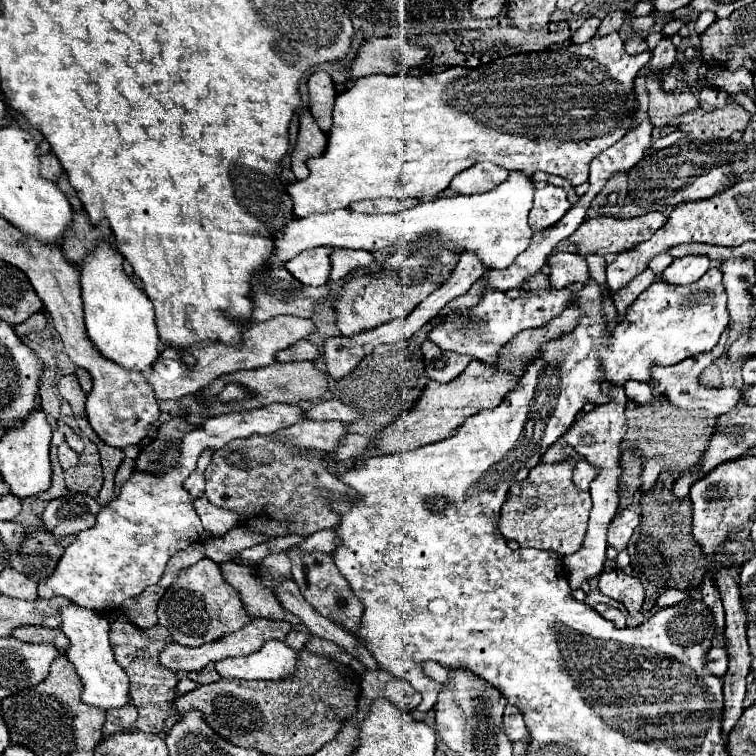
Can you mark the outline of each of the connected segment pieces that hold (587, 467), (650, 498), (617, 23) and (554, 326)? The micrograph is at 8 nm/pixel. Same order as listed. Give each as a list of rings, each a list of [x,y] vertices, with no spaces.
[[[578,459],[576,463],[576,471],[574,471],[574,485],[578,485],[578,489],[588,489],[590,481],[598,475],[598,467],[592,465],[586,459]]]
[[[662,471],[652,489],[642,491],[640,497],[642,519],[628,543],[632,573],[646,585],[646,603],[648,603],[646,611],[654,609],[658,595],[666,589],[698,587],[706,567],[706,557],[702,553],[702,547],[692,537],[692,507],[684,507],[684,499],[678,499],[672,493],[672,483],[678,477],[680,473]]]
[[[616,9],[616,11],[608,13],[608,17],[604,17],[604,19],[602,19],[600,29],[598,29],[598,33],[596,33],[596,35],[598,35],[598,37],[604,37],[606,33],[620,31],[620,27],[622,27],[624,19],[626,19],[626,11],[622,11],[622,9]]]
[[[570,305],[568,309],[564,309],[564,313],[554,317],[546,327],[534,329],[534,331],[526,329],[520,335],[516,335],[502,349],[502,355],[500,355],[502,361],[498,367],[488,367],[488,365],[482,365],[480,361],[470,361],[470,365],[454,381],[448,381],[448,383],[428,381],[428,385],[422,391],[420,401],[416,401],[414,409],[402,413],[396,421],[392,421],[386,429],[382,429],[382,433],[374,435],[374,441],[378,441],[378,449],[374,449],[374,453],[368,453],[368,455],[390,455],[394,451],[398,453],[398,451],[408,451],[408,449],[422,447],[428,443],[436,443],[440,439],[450,437],[450,433],[454,433],[454,429],[458,429],[468,417],[478,415],[484,409],[498,407],[502,397],[520,379],[522,365],[538,357],[538,347],[544,341],[570,333],[578,325],[578,321],[580,321],[580,309]]]

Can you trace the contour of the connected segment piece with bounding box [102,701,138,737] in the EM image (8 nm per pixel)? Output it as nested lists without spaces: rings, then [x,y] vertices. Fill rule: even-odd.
[[[128,701],[126,709],[114,709],[114,713],[106,713],[106,723],[104,723],[104,737],[112,735],[112,733],[118,733],[118,731],[128,731],[134,727],[138,719],[138,713],[136,713],[136,707],[132,705],[132,701]]]

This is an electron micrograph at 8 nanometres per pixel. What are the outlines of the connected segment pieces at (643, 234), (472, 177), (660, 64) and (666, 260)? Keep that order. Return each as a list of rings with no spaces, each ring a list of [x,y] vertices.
[[[652,211],[648,215],[642,217],[634,217],[634,219],[618,219],[618,217],[592,217],[586,219],[570,237],[570,245],[576,247],[578,255],[618,255],[622,251],[634,249],[636,245],[640,245],[642,241],[648,241],[664,223],[666,223],[666,215]]]
[[[478,163],[454,177],[450,189],[458,195],[472,195],[472,193],[486,193],[498,187],[508,177],[508,171],[494,163]]]
[[[662,35],[660,43],[652,51],[650,65],[654,69],[668,69],[676,61],[676,45],[670,41],[670,35]]]
[[[660,253],[658,257],[654,257],[654,261],[650,261],[648,269],[652,269],[656,275],[660,275],[672,261],[674,261],[674,257],[670,253]]]

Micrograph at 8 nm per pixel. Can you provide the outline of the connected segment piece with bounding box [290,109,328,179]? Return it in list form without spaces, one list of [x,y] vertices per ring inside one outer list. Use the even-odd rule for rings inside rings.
[[[308,109],[300,111],[300,129],[298,129],[298,139],[296,147],[290,155],[292,159],[292,171],[296,179],[304,179],[308,175],[306,167],[306,157],[318,157],[326,149],[326,133],[314,123],[312,115]]]

